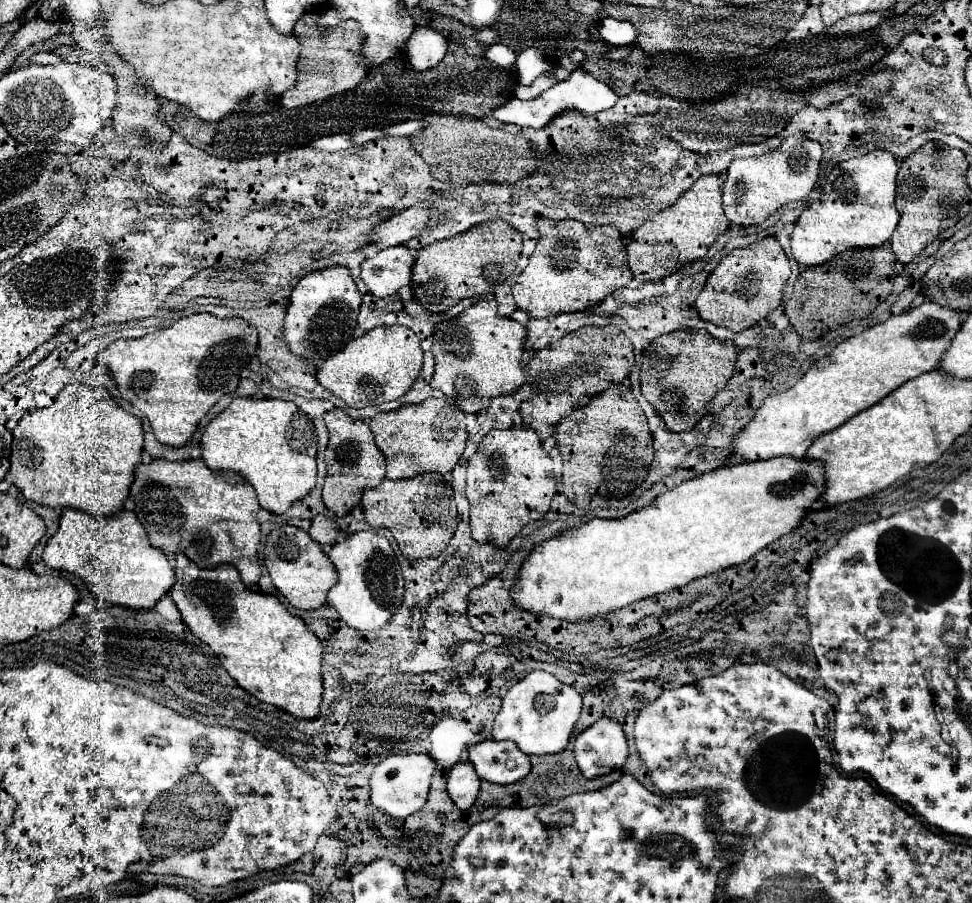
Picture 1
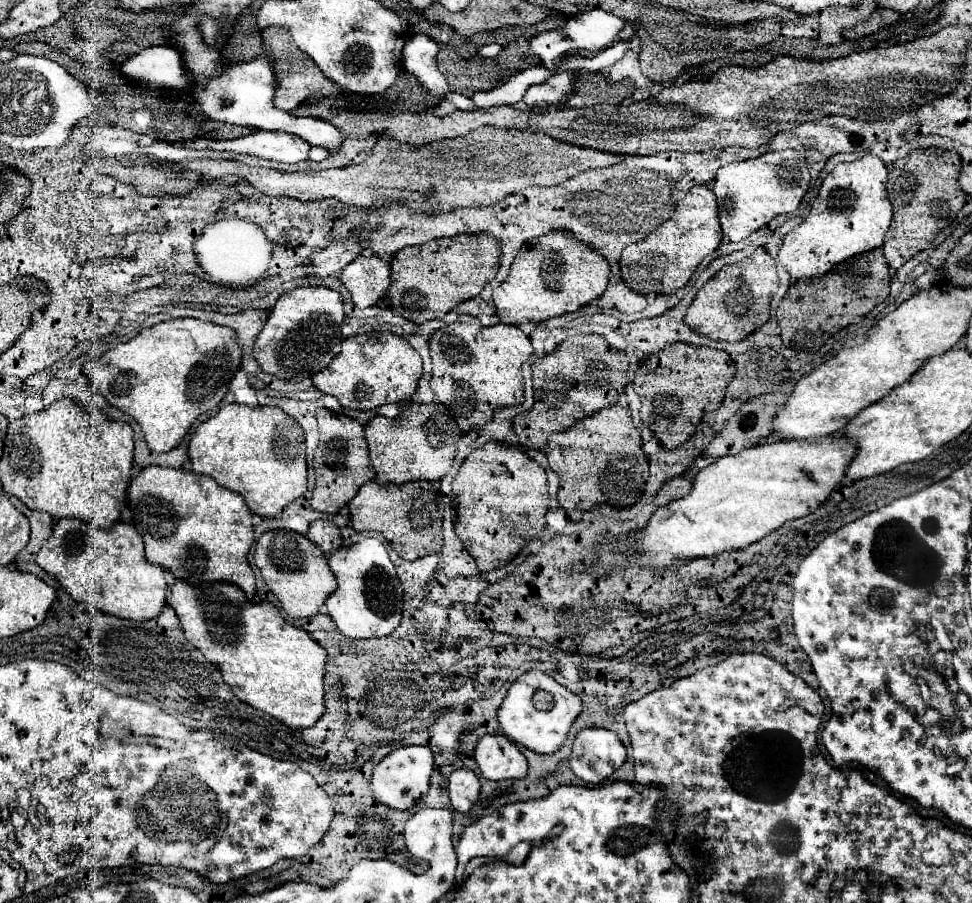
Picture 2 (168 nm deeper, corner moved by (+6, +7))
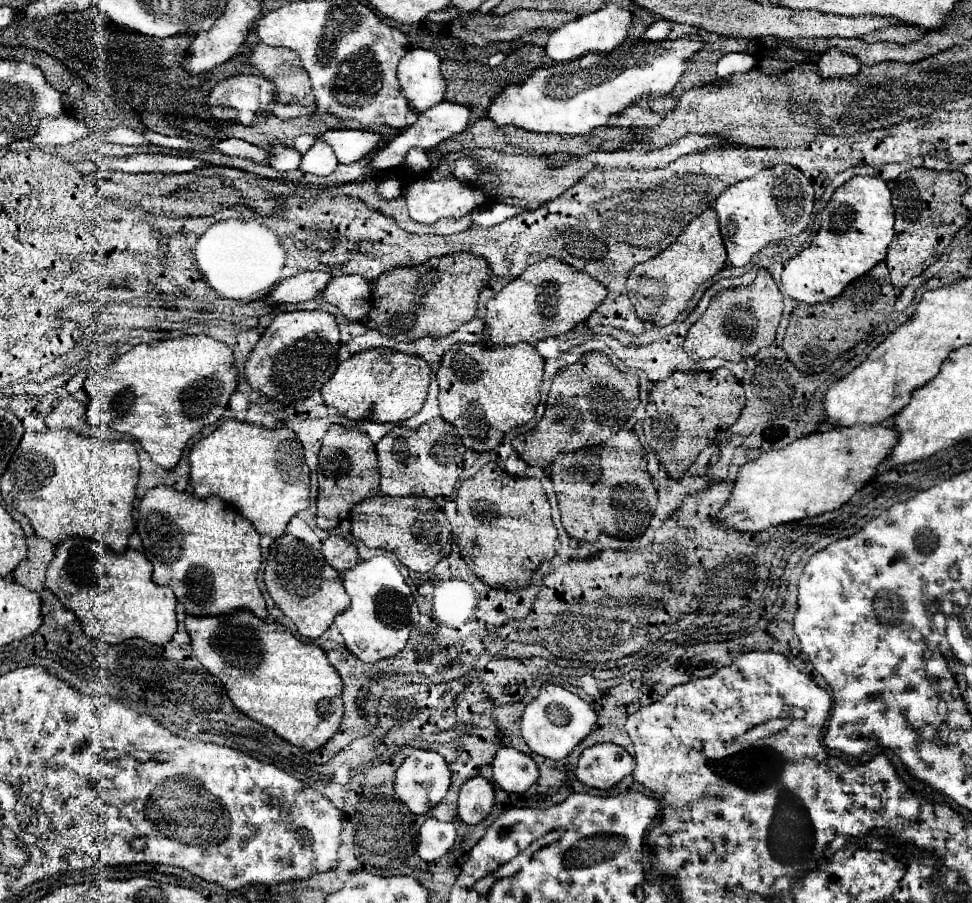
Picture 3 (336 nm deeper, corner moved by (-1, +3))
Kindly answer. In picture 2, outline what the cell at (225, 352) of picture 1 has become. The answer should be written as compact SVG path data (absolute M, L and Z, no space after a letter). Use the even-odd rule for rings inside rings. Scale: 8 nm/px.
M175 318L159 322L151 328L143 328L129 342L117 344L97 360L87 362L83 366L83 372L89 376L93 390L103 394L109 404L121 408L137 420L149 448L153 448L155 452L169 452L183 440L199 414L213 410L225 398L229 382L239 370L243 354L243 348L237 344L235 334L237 332L229 326L219 326L199 318Z

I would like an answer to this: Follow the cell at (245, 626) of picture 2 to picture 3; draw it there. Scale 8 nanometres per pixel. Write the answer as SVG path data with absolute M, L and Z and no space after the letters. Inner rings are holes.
M240 610L220 618L186 616L186 630L192 638L192 648L196 658L210 674L214 674L222 682L228 698L234 702L234 706L240 712L244 712L246 716L250 716L260 724L266 724L282 740L298 748L304 748L306 752L316 752L324 748L324 744L338 732L344 714L340 698L342 678L330 666L326 652L320 646L300 642L280 624L264 624L248 610Z

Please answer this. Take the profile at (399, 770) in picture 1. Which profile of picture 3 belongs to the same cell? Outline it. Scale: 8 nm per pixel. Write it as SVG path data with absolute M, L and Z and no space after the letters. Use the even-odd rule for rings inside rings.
M412 750L412 754L402 762L402 766L396 772L394 790L412 814L428 814L436 804L444 800L450 786L450 774L450 766L440 754L432 750Z

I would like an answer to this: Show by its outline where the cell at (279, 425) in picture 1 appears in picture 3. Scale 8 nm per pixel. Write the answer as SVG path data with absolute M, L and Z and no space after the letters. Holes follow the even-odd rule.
M224 420L210 436L198 440L190 450L190 482L194 496L204 500L208 496L220 496L224 502L234 506L258 534L280 538L294 514L308 508L310 502L310 472L302 456L302 444L290 428L266 430L256 424L238 420Z

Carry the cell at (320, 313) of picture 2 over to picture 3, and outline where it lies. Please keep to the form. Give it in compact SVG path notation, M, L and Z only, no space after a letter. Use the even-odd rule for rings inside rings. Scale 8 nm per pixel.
M320 310L280 312L252 348L246 360L244 376L254 392L286 408L296 406L296 402L302 402L318 392L336 372L338 348L340 330L334 316Z

